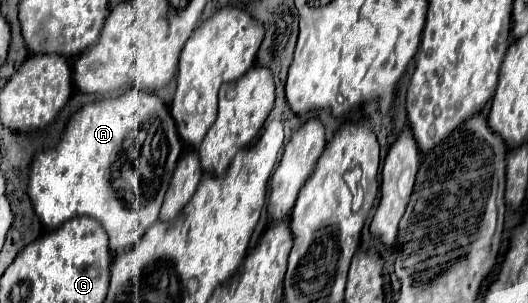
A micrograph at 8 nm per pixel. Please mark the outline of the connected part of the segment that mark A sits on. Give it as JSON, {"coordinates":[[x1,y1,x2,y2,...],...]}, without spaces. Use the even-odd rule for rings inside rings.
{"coordinates":[[126,91,120,97,84,105,68,121,68,127,56,149,38,153,34,157,34,165,30,167,30,199,34,201,34,209,42,223,50,229,56,229,68,219,80,215,98,219,110,237,110,251,124,253,138,243,138,239,146,233,146,229,154,221,158,221,160,205,180,153,182,141,176,131,176,123,168,113,168,107,162,103,162,99,144,91],[130,133,132,133,132,161,126,161,126,177,112,177,110,169,124,155,126,139]]}

